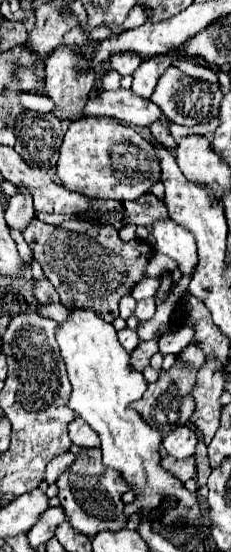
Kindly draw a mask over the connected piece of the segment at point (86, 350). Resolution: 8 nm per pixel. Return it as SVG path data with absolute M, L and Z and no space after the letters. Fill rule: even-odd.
M72 305L68 313L70 315L66 317L66 321L58 325L56 335L60 355L66 363L68 379L72 383L72 395L68 405L98 433L102 441L102 459L106 467L112 467L124 475L126 483L136 493L134 503L144 511L156 509L168 495L176 497L178 507L166 511L162 519L166 525L172 525L174 519L179 518L185 518L188 522L197 518L202 521L196 493L190 493L178 479L174 479L168 471L160 467L158 447L162 443L162 433L144 423L144 419L128 407L132 401L144 395L148 383L142 373L130 371L130 355L118 343L114 325L100 319L100 315L90 307Z

